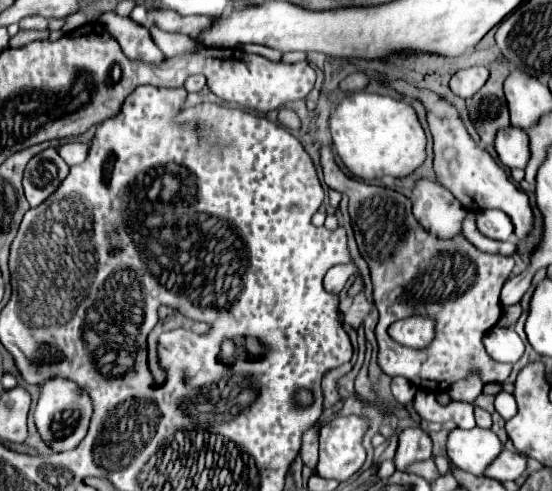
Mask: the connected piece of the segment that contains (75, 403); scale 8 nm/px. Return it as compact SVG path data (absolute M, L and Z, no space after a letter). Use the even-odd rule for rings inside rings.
M50 379L42 385L40 399L34 409L34 421L38 427L40 437L54 449L54 451L70 451L74 449L86 435L92 417L92 401L86 391L82 391L70 379Z

